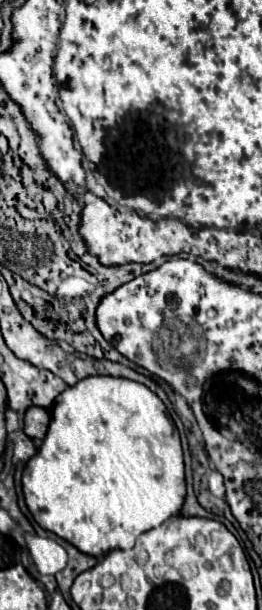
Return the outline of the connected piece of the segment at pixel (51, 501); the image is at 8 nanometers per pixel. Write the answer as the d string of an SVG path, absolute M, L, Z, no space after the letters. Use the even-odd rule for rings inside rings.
M108 375L86 377L86 379L78 381L74 387L68 387L60 397L56 397L56 403L52 407L52 419L50 419L50 425L48 425L46 439L44 439L42 447L38 449L38 453L28 461L28 465L24 469L22 489L24 489L26 505L28 505L34 521L42 529L46 529L50 533L56 533L58 537L66 539L68 543L78 547L82 553L88 553L88 555L94 555L94 557L102 557L104 553L108 553L112 549L130 549L130 547L134 547L136 535L148 531L152 527L158 527L168 517L180 513L180 507L182 507L184 497L186 497L186 481L184 481L184 459L182 459L182 447L180 447L178 429L168 419L166 407L160 401L160 397L156 393L152 393L146 385L130 381L130 379L122 379L122 377L120 379L118 377L108 377Z

